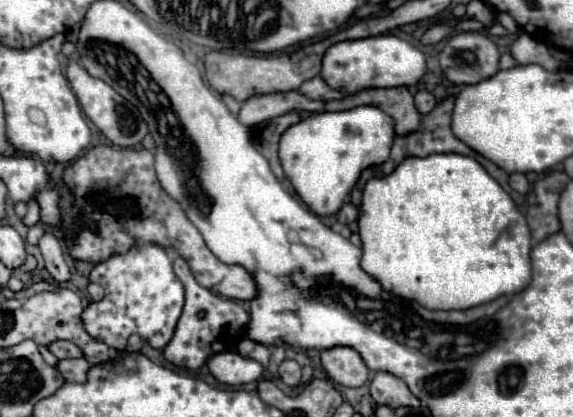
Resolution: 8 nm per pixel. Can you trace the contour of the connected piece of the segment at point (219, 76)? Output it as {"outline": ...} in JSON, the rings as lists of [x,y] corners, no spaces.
{"outline":[[[321,39],[305,45],[303,49],[291,55],[269,55],[269,57],[245,57],[231,55],[225,51],[211,51],[205,55],[205,77],[209,85],[217,93],[233,95],[237,101],[245,101],[255,93],[277,93],[277,91],[293,91],[299,89],[303,81],[309,81],[321,71],[321,57],[333,39]]]}

